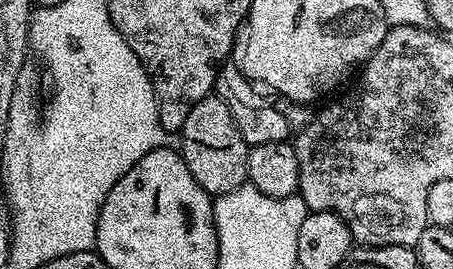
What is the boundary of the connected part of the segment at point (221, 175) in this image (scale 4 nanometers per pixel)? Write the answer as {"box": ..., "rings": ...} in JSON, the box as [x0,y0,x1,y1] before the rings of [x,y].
{"box":[181,94,248,197],"rings":[[[218,94],[205,96],[193,105],[193,109],[189,109],[181,138],[181,154],[185,165],[189,173],[193,173],[193,181],[197,181],[197,185],[201,185],[201,189],[205,189],[208,195],[218,197],[248,182],[247,142],[241,137],[229,105],[225,105],[225,101]]]}

